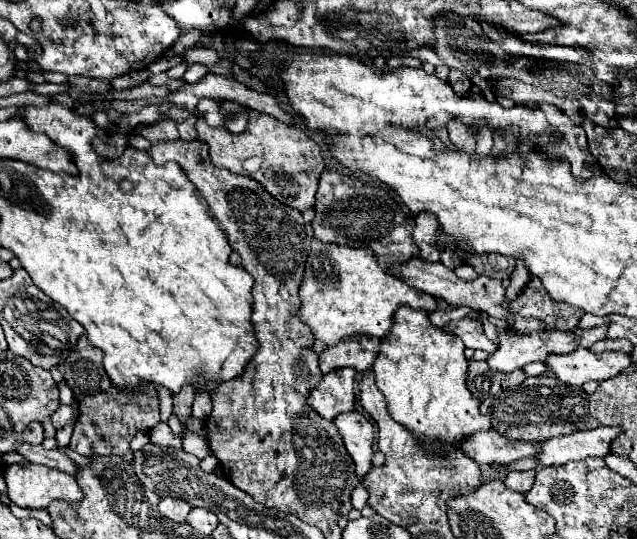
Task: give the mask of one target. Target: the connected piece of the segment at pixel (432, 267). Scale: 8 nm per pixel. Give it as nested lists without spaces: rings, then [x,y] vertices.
[[[412,258],[412,260],[408,260],[406,264],[398,264],[398,270],[394,270],[394,274],[396,274],[400,280],[404,280],[406,284],[410,284],[412,288],[416,288],[416,290],[422,290],[422,292],[426,292],[426,294],[438,296],[438,298],[446,300],[446,302],[452,304],[452,306],[470,306],[472,310],[486,312],[488,316],[504,318],[508,324],[512,324],[514,328],[522,330],[522,332],[528,332],[528,334],[530,334],[530,332],[548,330],[548,328],[544,328],[542,322],[538,322],[538,320],[534,320],[534,318],[514,316],[512,312],[504,310],[504,308],[500,306],[500,302],[506,298],[506,290],[504,290],[504,286],[502,286],[502,282],[496,280],[496,278],[488,278],[488,276],[479,275],[478,278],[472,280],[472,282],[464,282],[464,280],[460,280],[460,278],[454,274],[454,270],[446,268],[444,264],[440,264],[440,262],[424,262],[422,258]]]

